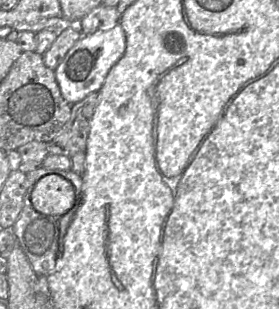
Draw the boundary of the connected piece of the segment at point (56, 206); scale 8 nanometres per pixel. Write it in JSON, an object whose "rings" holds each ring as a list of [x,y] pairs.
{"rings":[[[57,174],[43,176],[35,185],[31,202],[36,211],[46,216],[61,217],[76,204],[73,184]]]}

